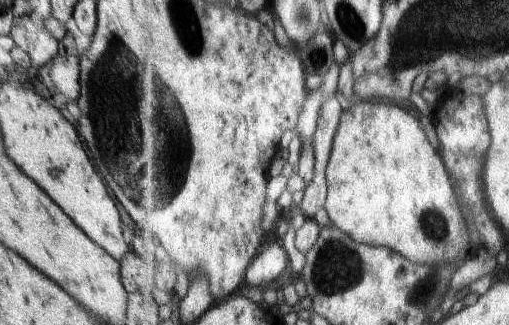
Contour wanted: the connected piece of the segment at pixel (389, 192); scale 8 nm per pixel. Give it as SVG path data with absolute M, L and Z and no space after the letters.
M356 97L352 100L353 105L344 110L342 116L342 126L338 130L336 142L334 142L334 152L332 160L328 168L328 184L330 184L330 194L326 203L326 210L334 227L344 230L351 234L356 240L361 243L368 243L376 246L390 246L394 250L404 253L410 260L422 264L437 264L439 261L452 259L458 262L468 254L468 247L472 248L472 242L475 241L475 236L470 232L470 224L468 224L468 216L464 212L464 206L460 202L460 195L456 190L456 181L452 178L444 156L440 154L440 150L430 142L428 130L424 128L424 124L406 108L397 106L396 104L388 104L388 102L372 102L370 100Z

